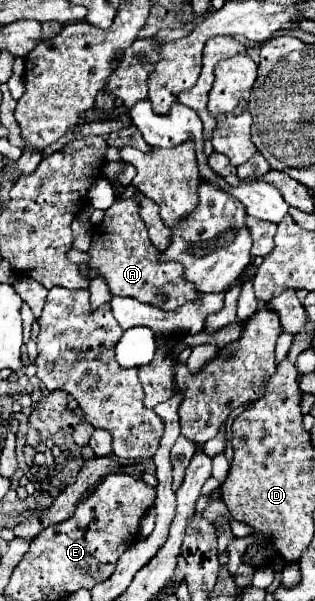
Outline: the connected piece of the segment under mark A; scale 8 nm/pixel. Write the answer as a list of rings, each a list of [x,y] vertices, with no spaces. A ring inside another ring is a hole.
[[[134,199],[114,201],[114,205],[106,209],[104,221],[94,229],[104,229],[104,231],[96,233],[92,239],[88,251],[92,255],[90,267],[98,269],[98,273],[106,277],[106,283],[114,295],[134,297],[162,311],[174,311],[180,305],[198,299],[200,291],[194,289],[194,285],[190,285],[190,281],[184,279],[182,265],[160,261],[160,251],[154,249],[152,241],[148,239],[146,225],[140,219],[138,201]],[[158,293],[162,293],[164,297],[158,297]]]

